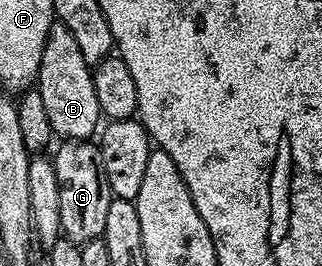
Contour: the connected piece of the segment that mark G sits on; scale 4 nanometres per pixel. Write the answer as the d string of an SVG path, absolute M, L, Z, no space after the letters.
M62 140L58 153L53 153L56 182L60 182L60 226L65 239L81 246L101 236L108 218L112 193L104 174L102 153L97 143L90 140Z

